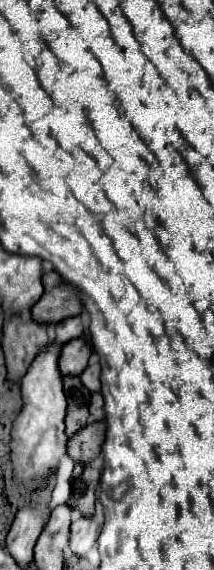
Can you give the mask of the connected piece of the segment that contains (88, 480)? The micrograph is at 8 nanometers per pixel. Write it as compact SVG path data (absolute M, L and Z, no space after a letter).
M82 467L80 479L72 481L70 505L80 509L82 515L92 515L95 512L97 498L94 495L94 489L96 489L96 479L98 479L96 471L92 471L90 467Z

